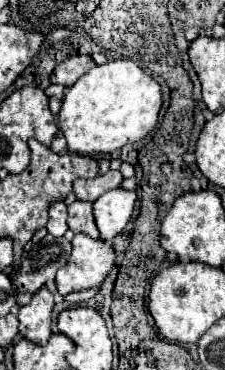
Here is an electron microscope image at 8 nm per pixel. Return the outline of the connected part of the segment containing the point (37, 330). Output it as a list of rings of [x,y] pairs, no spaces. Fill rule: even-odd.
[[[42,287],[38,293],[34,293],[32,301],[24,305],[18,311],[20,319],[20,333],[28,341],[36,345],[48,343],[48,337],[52,335],[52,309],[54,309],[54,295]]]

